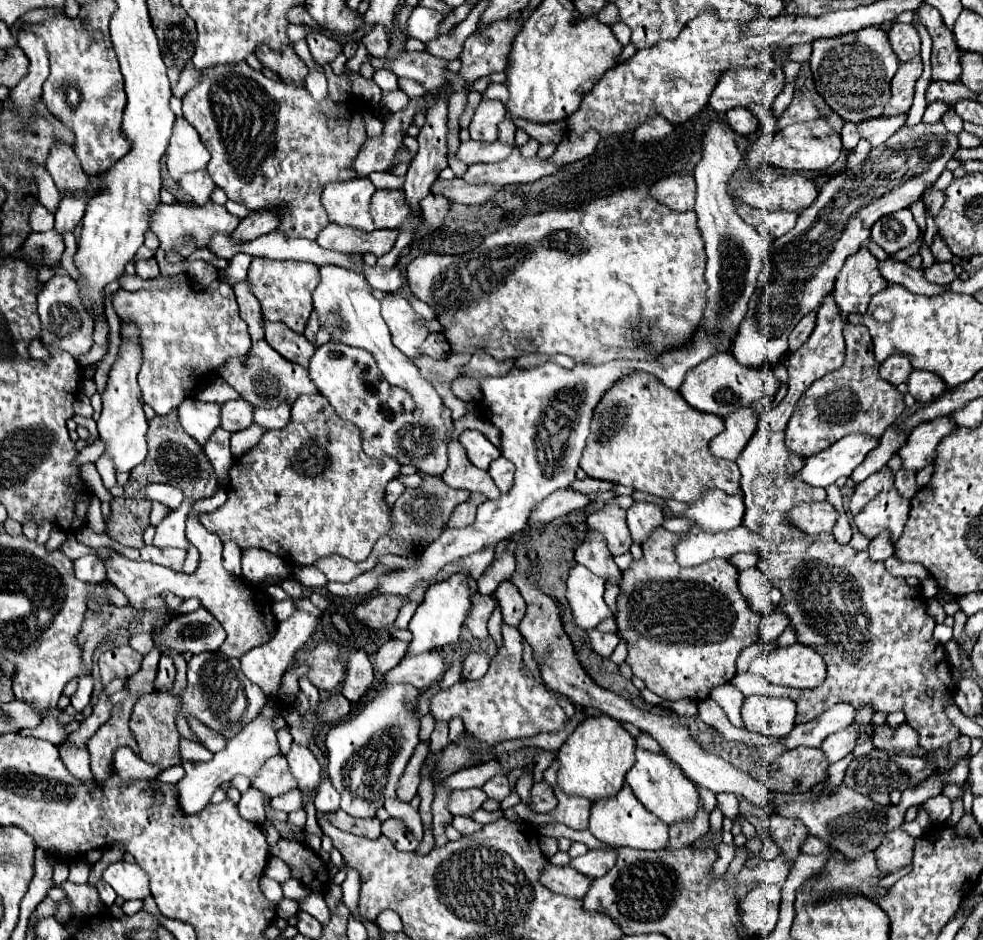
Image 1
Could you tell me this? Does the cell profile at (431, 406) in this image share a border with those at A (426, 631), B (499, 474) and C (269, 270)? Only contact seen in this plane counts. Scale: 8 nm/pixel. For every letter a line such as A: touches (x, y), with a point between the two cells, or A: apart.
A: apart
B: apart
C: touches (315, 288)

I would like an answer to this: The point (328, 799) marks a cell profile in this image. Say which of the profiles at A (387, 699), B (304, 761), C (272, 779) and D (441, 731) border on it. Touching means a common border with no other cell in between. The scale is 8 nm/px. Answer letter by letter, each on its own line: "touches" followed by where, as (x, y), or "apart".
A: touches (335, 789)
B: touches (318, 785)
C: apart
D: apart

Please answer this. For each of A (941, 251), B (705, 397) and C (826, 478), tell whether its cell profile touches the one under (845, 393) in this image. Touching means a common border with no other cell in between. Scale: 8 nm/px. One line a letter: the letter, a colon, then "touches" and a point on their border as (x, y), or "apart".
A: apart
B: apart
C: touches (841, 438)

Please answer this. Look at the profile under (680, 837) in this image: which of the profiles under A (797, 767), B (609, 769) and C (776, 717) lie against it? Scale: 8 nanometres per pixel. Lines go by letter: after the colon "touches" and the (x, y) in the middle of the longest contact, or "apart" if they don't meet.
A: apart
B: apart
C: apart

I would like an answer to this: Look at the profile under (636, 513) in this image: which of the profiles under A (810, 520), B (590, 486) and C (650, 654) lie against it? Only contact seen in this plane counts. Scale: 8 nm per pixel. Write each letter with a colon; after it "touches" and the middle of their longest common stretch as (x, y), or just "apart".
A: apart
B: apart
C: touches (650, 533)

